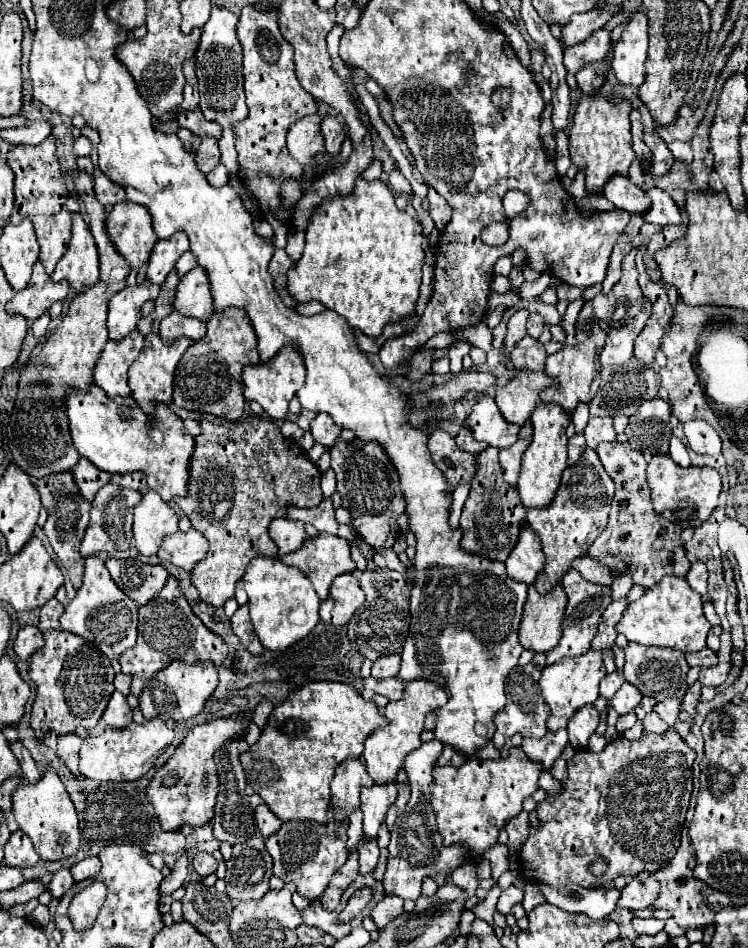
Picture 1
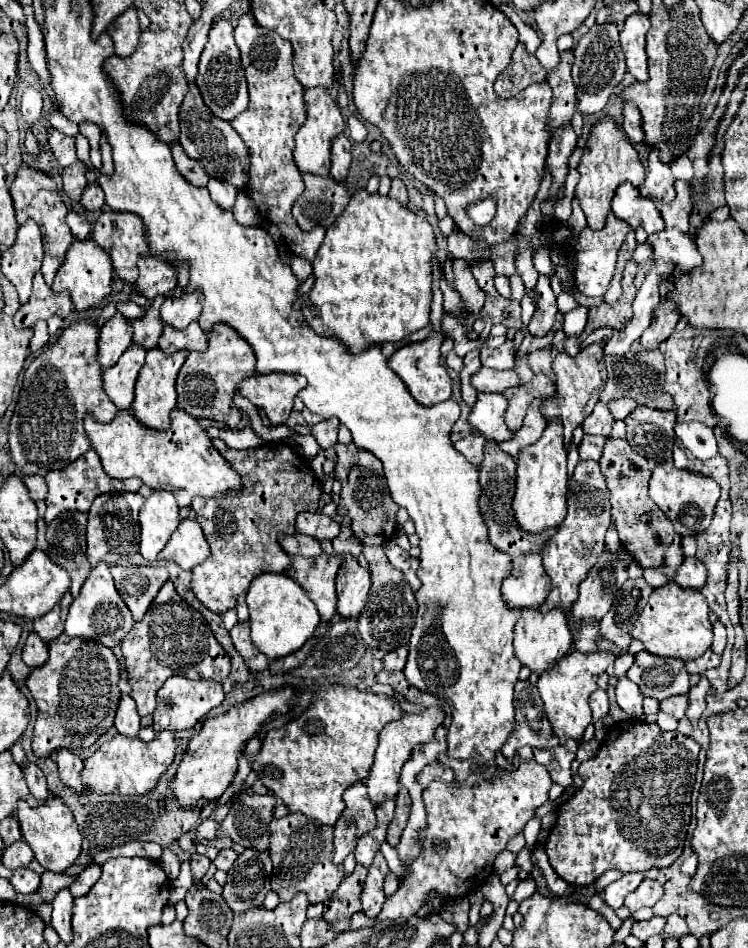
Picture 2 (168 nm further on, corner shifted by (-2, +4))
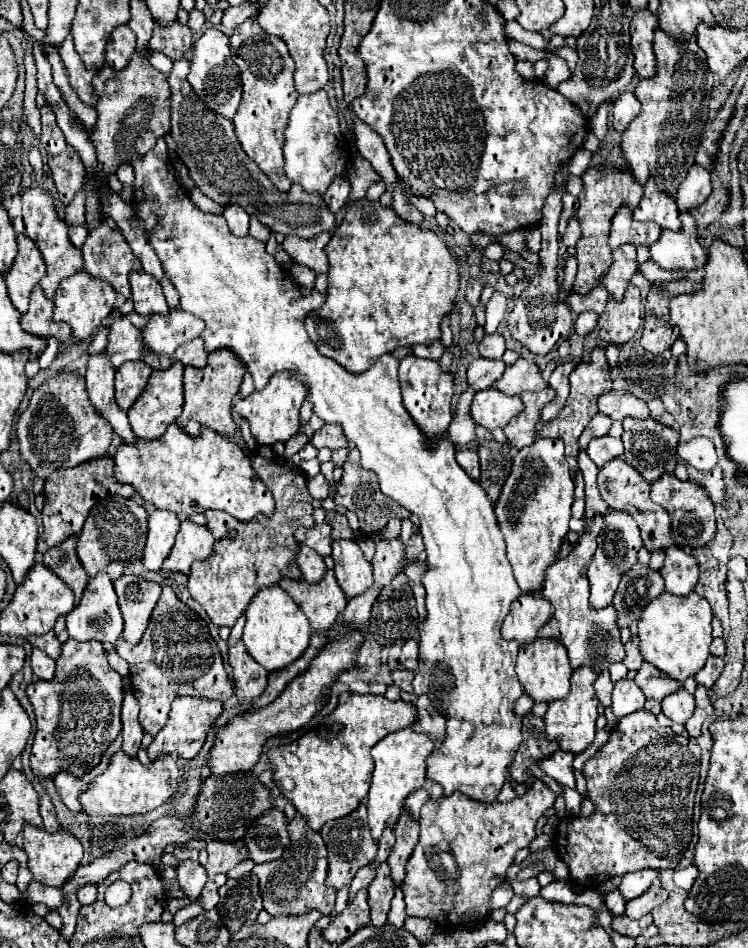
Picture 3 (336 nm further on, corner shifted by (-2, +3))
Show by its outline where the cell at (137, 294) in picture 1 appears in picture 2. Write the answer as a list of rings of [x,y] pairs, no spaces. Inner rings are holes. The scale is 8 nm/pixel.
[[[116,311],[114,317],[110,317],[102,331],[98,341],[98,357],[102,369],[112,367],[120,355],[130,347],[132,343],[132,325],[128,325],[128,317],[124,317],[120,311]]]

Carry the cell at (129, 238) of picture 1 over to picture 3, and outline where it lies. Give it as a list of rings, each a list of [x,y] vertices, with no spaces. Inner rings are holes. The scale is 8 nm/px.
[[[108,224],[92,230],[82,246],[84,270],[98,280],[106,280],[122,298],[130,298],[128,274],[142,272],[140,260],[132,254],[120,230],[110,230]]]

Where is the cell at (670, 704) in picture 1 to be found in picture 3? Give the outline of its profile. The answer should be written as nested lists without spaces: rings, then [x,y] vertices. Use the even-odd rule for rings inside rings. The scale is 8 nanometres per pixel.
[[[678,688],[674,694],[668,694],[662,700],[662,712],[672,720],[672,722],[686,722],[694,714],[694,696],[688,694],[684,688]]]

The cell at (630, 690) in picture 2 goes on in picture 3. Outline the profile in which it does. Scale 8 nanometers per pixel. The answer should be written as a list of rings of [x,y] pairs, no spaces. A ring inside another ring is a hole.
[[[622,678],[620,682],[616,682],[614,694],[612,694],[612,710],[614,710],[616,718],[624,718],[624,716],[644,708],[644,700],[646,698],[634,680]]]

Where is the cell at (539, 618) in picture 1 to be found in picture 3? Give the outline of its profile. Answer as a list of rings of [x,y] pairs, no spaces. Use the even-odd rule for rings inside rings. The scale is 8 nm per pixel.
[[[536,640],[532,644],[522,646],[520,654],[518,654],[518,662],[516,662],[516,674],[524,688],[524,694],[530,696],[534,702],[550,704],[554,700],[568,696],[572,668],[570,668],[568,654],[566,654],[564,646],[560,646],[560,642],[556,642],[556,640],[546,640],[546,642]]]

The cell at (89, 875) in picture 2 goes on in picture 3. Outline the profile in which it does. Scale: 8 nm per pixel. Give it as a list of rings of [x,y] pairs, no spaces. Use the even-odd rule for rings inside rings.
[[[88,884],[88,886],[84,886],[82,890],[78,890],[78,900],[80,900],[80,904],[84,904],[84,906],[96,902],[96,886],[94,886],[94,884]]]

